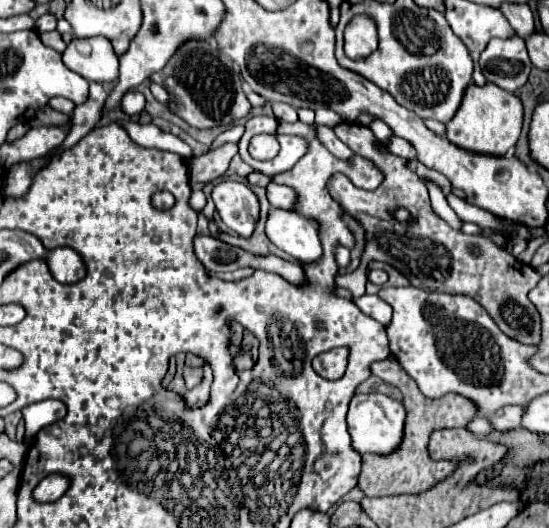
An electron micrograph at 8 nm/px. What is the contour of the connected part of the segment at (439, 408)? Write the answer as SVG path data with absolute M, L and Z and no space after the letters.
M389 359L385 361L375 361L371 365L371 373L377 375L379 379L395 385L403 399L401 403L405 405L407 417L405 417L405 429L403 429L403 443L391 453L391 455L363 455L363 469L359 475L359 487L367 497L383 497L383 495L415 495L421 491L427 491L433 487L437 481L441 481L445 475L449 475L455 469L455 463L449 461L431 461L427 453L427 441L429 435L437 429L447 429L447 427L465 427L467 421L475 417L475 405L455 393L443 395L439 399L429 399L421 395L417 389L415 381L399 367L399 363L391 363Z

